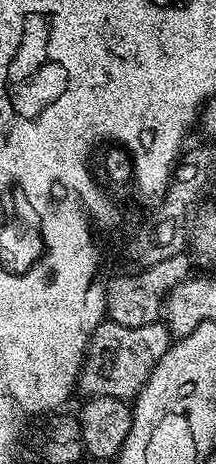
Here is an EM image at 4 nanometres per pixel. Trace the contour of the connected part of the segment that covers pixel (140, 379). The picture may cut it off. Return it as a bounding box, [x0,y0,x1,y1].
[77,320,171,400]

